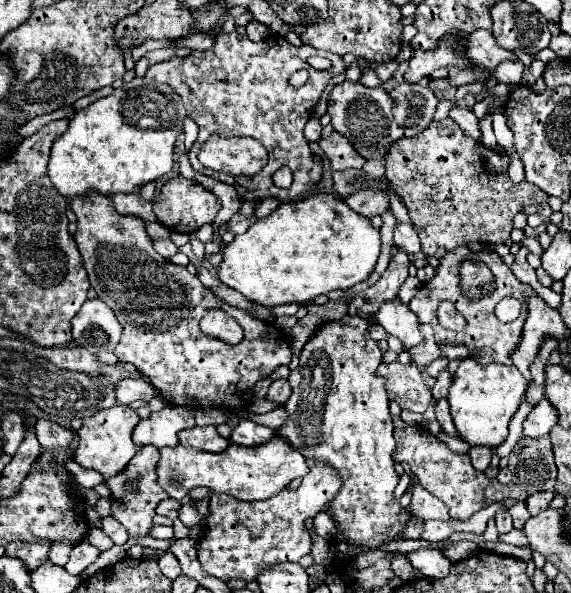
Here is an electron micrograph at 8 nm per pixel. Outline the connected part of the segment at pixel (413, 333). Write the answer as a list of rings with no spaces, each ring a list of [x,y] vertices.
[[[399,296],[393,298],[393,300],[389,300],[389,302],[385,302],[373,314],[373,318],[391,336],[397,336],[403,342],[403,346],[405,346],[407,352],[423,340],[423,336],[421,336],[421,332],[417,328],[417,314],[411,312],[411,308],[407,304],[403,304],[399,300]]]

